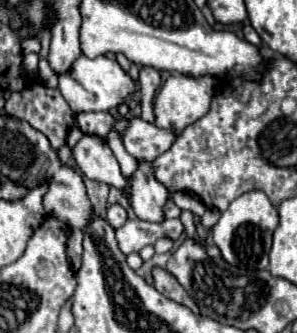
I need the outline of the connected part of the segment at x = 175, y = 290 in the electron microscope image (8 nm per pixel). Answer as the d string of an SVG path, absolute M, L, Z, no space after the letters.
M153 267L153 281L155 281L155 289L159 293L163 293L165 297L189 307L193 313L199 313L197 305L193 303L193 299L189 297L189 293L185 291L185 287L181 287L181 283L177 283L177 279L163 267Z

